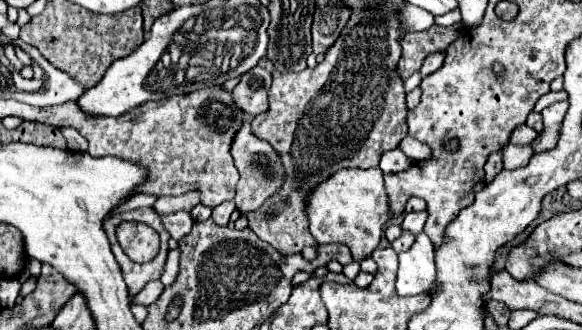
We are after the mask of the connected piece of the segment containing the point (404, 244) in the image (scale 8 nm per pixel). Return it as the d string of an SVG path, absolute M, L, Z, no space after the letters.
M402 232L402 236L398 240L394 240L392 246L394 246L396 252L404 252L404 250L410 250L414 240L416 240L416 236L412 232Z

